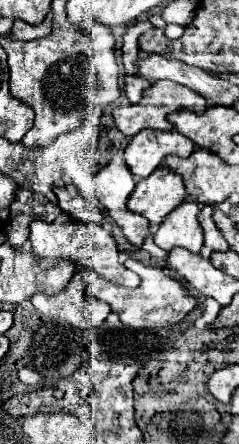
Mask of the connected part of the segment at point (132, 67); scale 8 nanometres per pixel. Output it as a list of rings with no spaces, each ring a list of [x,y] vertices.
[[[140,20],[136,24],[132,24],[128,28],[128,32],[124,34],[124,46],[122,46],[122,64],[126,74],[136,74],[138,66],[136,66],[136,58],[140,56],[140,48],[138,48],[138,38],[140,34],[144,34],[152,24],[148,20]]]

